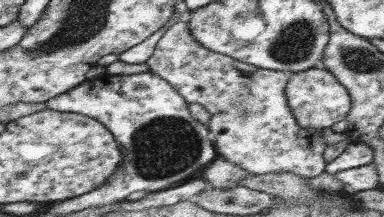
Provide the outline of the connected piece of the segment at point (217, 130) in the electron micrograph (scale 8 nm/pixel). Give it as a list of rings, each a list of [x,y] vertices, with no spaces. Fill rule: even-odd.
[[[184,16],[165,30],[145,63],[151,72],[176,88],[188,104],[201,105],[209,113],[207,127],[212,133],[212,142],[218,152],[217,157],[238,164],[250,174],[291,172],[304,178],[312,178],[325,171],[326,162],[323,153],[326,149],[326,140],[323,129],[299,125],[287,104],[285,87],[291,72],[258,68],[241,63],[231,56],[203,48],[203,45],[192,37]]]

